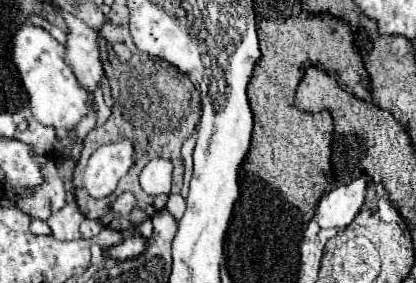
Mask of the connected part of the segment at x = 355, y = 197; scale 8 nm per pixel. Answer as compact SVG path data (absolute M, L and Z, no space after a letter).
M362 175L346 185L340 185L326 193L320 203L318 211L311 221L320 225L322 229L334 229L344 231L354 217L358 215L360 207L364 205L366 199L366 189L370 185L370 177Z

